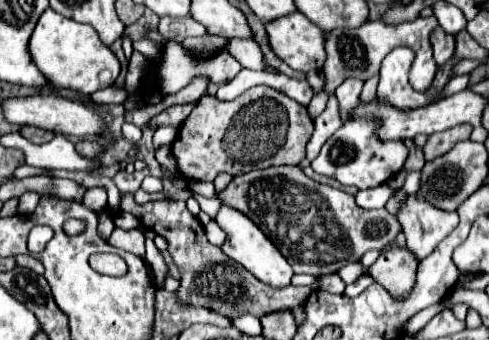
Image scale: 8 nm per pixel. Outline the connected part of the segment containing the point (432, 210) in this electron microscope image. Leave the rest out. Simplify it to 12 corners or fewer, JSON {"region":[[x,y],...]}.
{"region":[[410,195],[398,213],[416,261],[454,231],[458,213]]}

